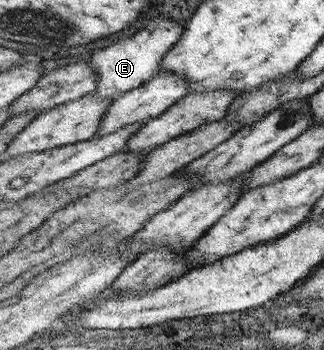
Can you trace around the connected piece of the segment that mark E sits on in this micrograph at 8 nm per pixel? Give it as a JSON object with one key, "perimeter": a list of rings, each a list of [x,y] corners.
{"perimeter":[[[152,18],[148,25],[138,29],[134,37],[117,41],[114,45],[95,52],[90,61],[99,74],[99,87],[95,94],[100,98],[120,98],[145,84],[161,69],[161,62],[169,50],[177,44],[184,32],[184,23],[176,24],[166,18]]]}

